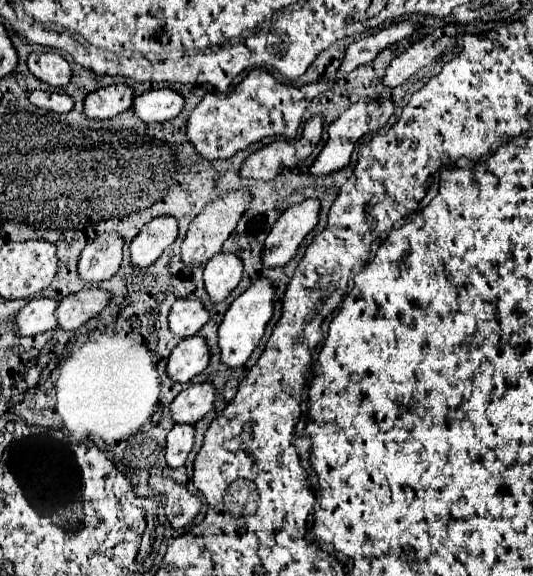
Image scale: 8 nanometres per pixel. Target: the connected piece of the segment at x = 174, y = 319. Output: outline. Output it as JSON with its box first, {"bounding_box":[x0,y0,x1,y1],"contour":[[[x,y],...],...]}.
{"bounding_box":[169,299,211,337],"contour":[[[177,299],[169,313],[169,329],[181,337],[195,335],[211,319],[199,299]]]}

